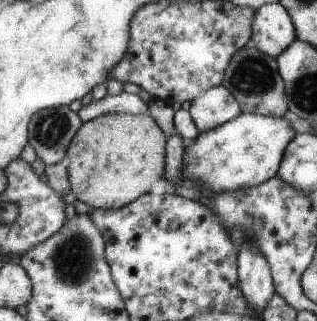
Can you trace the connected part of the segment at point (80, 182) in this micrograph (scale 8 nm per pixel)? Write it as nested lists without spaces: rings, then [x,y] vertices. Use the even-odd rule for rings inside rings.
[[[103,114],[85,122],[73,138],[67,155],[71,191],[90,209],[119,209],[148,194],[151,187],[163,178],[166,172],[168,137],[161,126],[145,114]]]

